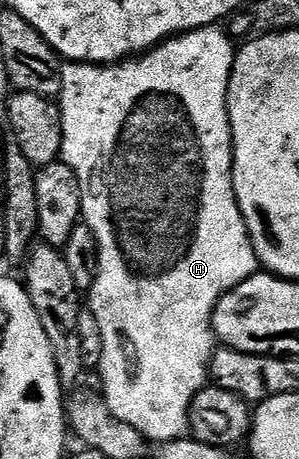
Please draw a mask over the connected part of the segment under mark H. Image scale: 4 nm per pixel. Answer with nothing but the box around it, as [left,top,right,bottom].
[57,25,260,443]

